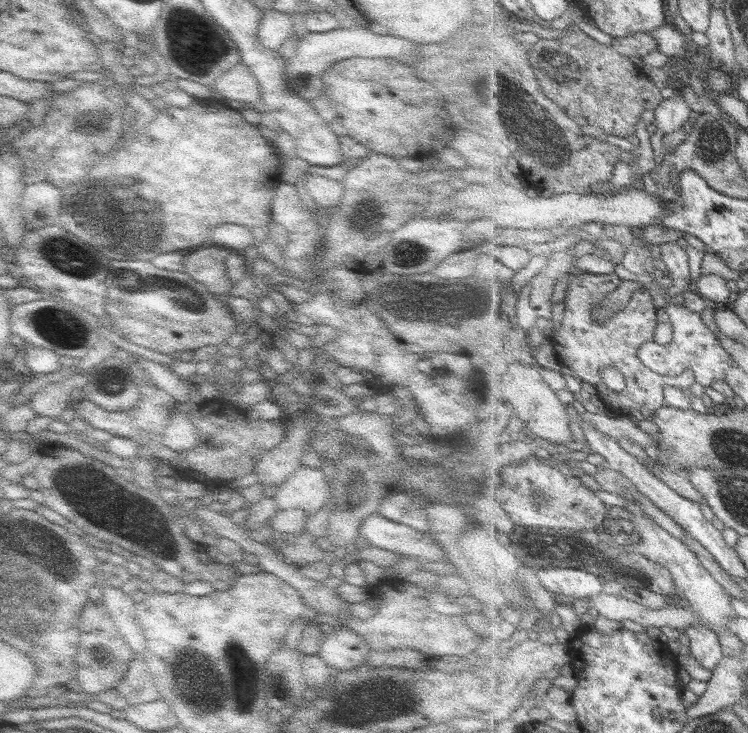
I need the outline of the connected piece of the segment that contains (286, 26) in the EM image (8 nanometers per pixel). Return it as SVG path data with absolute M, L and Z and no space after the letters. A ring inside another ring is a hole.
M278 10L265 14L259 26L259 42L262 47L279 51L282 44L294 37L294 17Z

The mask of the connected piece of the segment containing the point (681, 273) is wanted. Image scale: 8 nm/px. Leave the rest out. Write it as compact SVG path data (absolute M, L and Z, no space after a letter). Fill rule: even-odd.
M664 243L662 246L661 258L666 263L670 276L673 278L673 285L679 288L680 292L674 294L685 295L688 290L695 290L691 284L691 258L688 248L682 248L678 243Z

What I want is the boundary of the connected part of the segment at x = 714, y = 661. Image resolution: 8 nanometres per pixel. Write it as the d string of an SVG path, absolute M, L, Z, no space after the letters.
M694 624L688 629L691 654L704 668L713 671L725 657L721 636L712 628Z

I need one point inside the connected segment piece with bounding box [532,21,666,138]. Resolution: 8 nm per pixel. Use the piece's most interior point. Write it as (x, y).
(597, 85)

